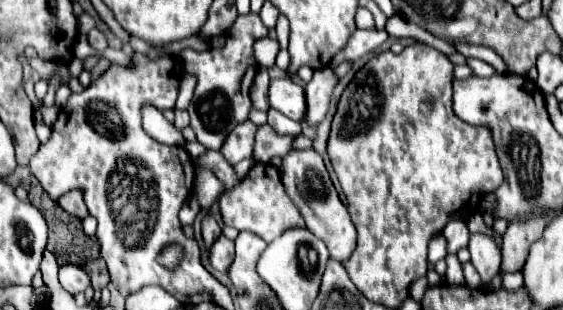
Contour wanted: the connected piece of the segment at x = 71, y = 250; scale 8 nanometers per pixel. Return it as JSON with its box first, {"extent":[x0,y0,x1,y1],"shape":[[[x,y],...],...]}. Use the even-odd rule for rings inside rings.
{"extent":[29,178,99,262],"shape":[[[31,178],[29,202],[45,216],[49,226],[47,250],[53,252],[57,260],[65,258],[67,262],[83,262],[87,258],[99,258],[97,238],[87,236],[81,228],[81,220],[67,214],[55,200],[51,200],[35,178]]]}

